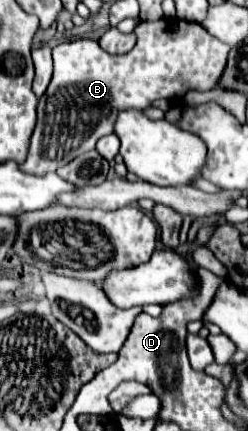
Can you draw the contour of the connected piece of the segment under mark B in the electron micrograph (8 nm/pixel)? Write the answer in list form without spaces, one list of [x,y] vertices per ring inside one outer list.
[[[179,18],[141,22],[135,28],[135,34],[137,44],[127,54],[109,54],[91,38],[63,42],[53,48],[55,58],[53,80],[39,100],[37,126],[33,130],[27,160],[21,164],[21,170],[25,170],[27,174],[47,174],[49,170],[55,172],[59,166],[65,166],[73,158],[93,150],[95,142],[101,136],[113,132],[115,118],[121,110],[127,108],[145,110],[147,106],[151,106],[153,100],[159,98],[177,100],[181,98],[181,94],[189,90],[211,90],[217,84],[217,78],[221,78],[221,70],[225,70],[225,62],[231,50],[231,46],[225,46],[225,42],[213,38],[201,24],[185,22]]]

